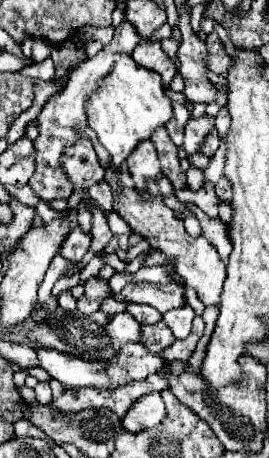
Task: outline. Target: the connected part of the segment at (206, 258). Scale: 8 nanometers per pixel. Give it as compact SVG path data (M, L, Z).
M122 165L120 169L108 169L104 179L112 185L114 195L118 195L114 199L116 213L134 231L138 231L142 237L146 237L152 247L162 251L168 259L176 259L176 273L184 279L184 283L188 287L192 287L198 293L200 301L206 307L208 305L218 305L220 303L220 293L222 293L222 283L226 279L226 265L222 263L216 247L210 245L204 237L192 237L192 235L186 233L184 221L178 219L170 207L164 205L162 193L158 191L158 185L154 185L154 181L148 181L148 191L152 191L154 199L142 199L140 193L132 185L132 177L130 177L126 165Z

